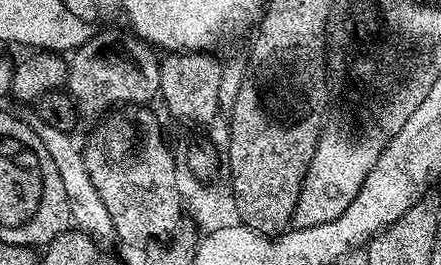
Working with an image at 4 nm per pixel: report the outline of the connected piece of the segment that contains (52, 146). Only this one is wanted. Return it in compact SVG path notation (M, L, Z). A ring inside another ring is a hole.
M26 107L24 111L19 112L19 117L25 125L32 127L32 131L39 136L48 155L51 156L53 162L56 163L60 177L63 180L64 191L68 194L71 220L73 224L83 233L104 241L104 238L111 238L114 234L114 220L108 213L104 201L100 199L100 195L96 192L96 187L92 184L92 179L88 176L87 164L84 163L82 149L74 143L74 137L64 131L59 131L56 127L49 126L40 119L37 110Z

